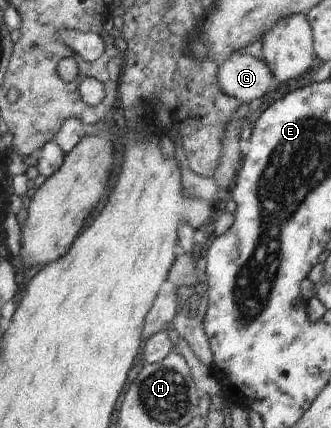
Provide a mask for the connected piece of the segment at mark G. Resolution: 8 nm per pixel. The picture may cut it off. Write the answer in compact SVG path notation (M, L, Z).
M243 52L234 54L218 69L217 83L220 90L240 103L250 103L263 98L275 86L269 66Z

